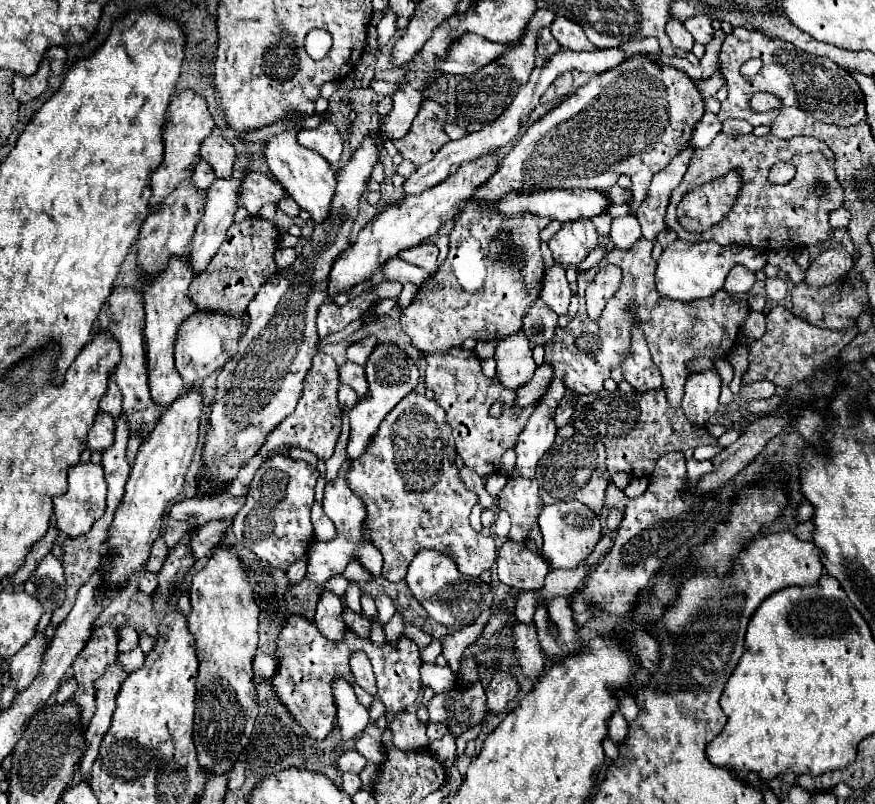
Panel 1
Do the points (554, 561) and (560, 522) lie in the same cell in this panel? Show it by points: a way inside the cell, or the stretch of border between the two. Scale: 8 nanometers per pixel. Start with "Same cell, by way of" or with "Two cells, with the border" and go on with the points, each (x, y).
Same cell, by way of (552, 542)

